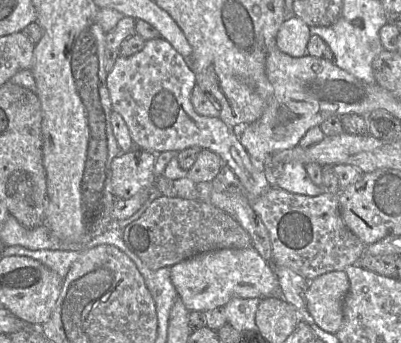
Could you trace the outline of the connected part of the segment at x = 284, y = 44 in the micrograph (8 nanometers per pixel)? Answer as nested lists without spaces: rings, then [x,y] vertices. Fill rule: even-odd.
[[[287,17],[278,31],[276,46],[289,56],[302,57],[307,54],[310,36],[310,27],[303,20]]]

